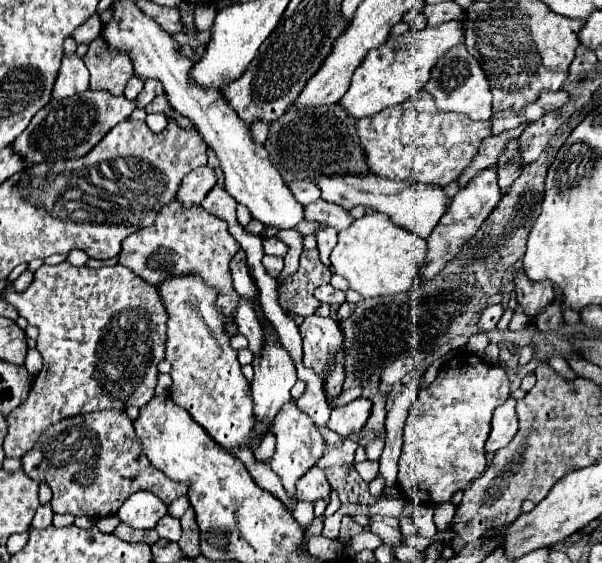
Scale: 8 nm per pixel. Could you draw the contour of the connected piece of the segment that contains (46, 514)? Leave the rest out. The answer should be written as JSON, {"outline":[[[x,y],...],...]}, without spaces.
{"outline":[[[45,503],[37,509],[35,517],[33,517],[33,527],[49,527],[51,525],[51,519],[53,519],[53,509],[51,509],[51,503]]]}

